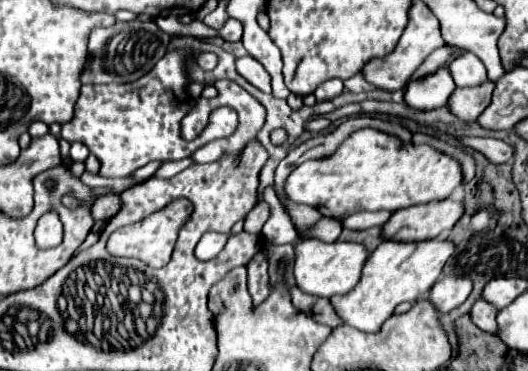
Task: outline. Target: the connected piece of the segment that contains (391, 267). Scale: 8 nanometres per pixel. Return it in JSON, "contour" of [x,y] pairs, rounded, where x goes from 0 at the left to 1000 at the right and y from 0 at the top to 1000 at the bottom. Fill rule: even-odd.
{"contour":[[[835,639],[782,655],[725,650],[695,698],[680,768],[650,801],[627,801],[627,817],[634,822],[634,838],[650,854],[657,876],[691,898],[714,898],[722,876],[744,849],[756,817],[786,817],[797,795],[816,784],[820,763],[839,730],[839,714],[858,682],[862,655]]]}

